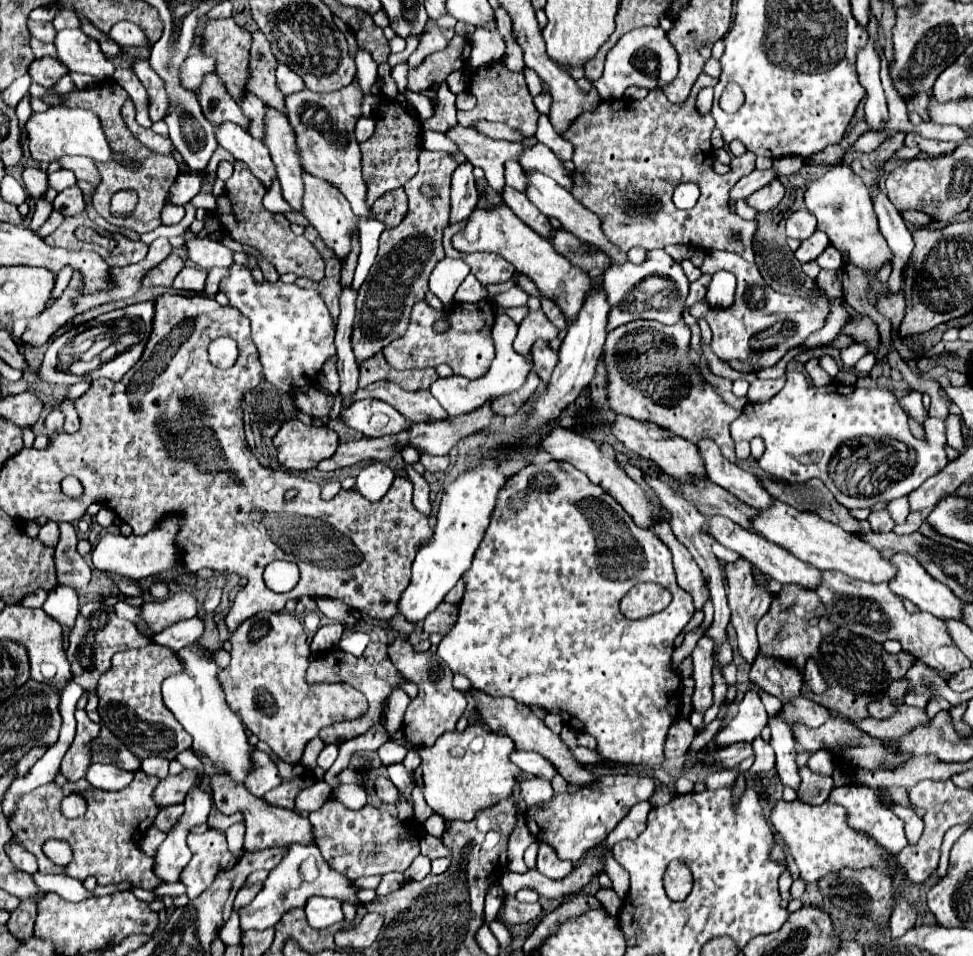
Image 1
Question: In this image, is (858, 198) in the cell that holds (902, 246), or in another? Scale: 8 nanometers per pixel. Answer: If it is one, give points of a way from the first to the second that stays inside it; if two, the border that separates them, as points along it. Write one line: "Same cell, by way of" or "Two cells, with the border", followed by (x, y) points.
Two cells, with the border (869, 189), (879, 222), (880, 232), (886, 239), (887, 245), (893, 254), (891, 263)

